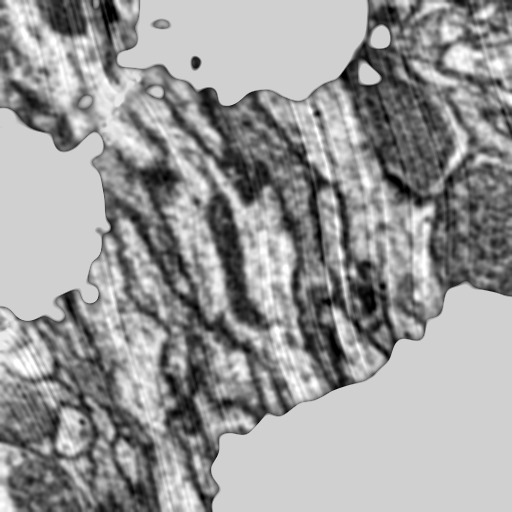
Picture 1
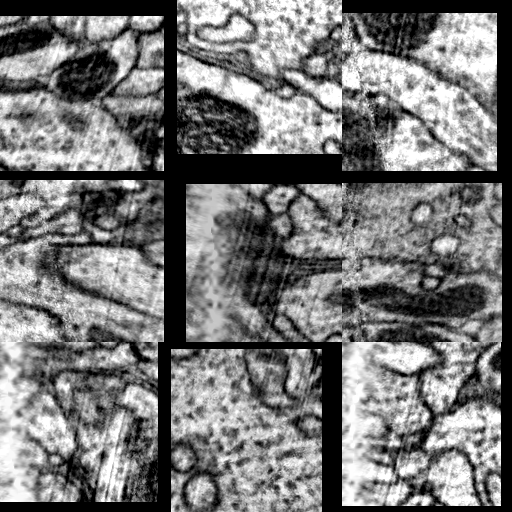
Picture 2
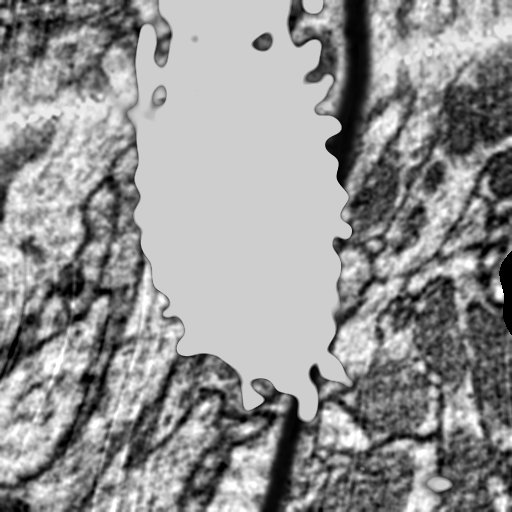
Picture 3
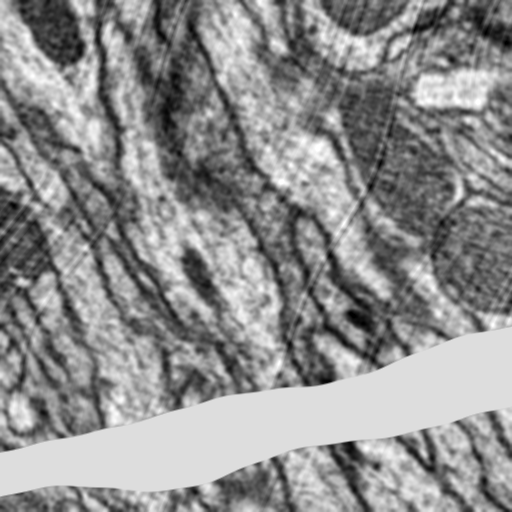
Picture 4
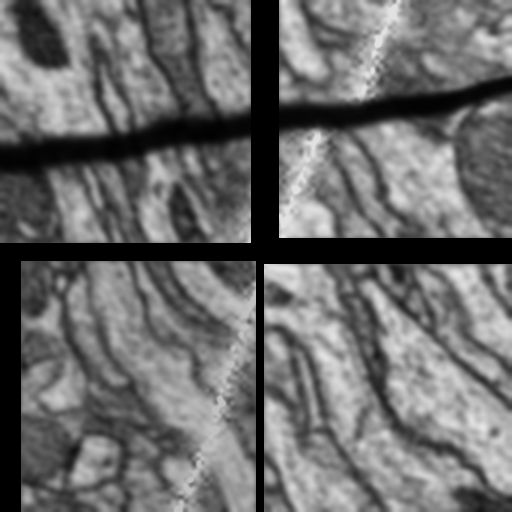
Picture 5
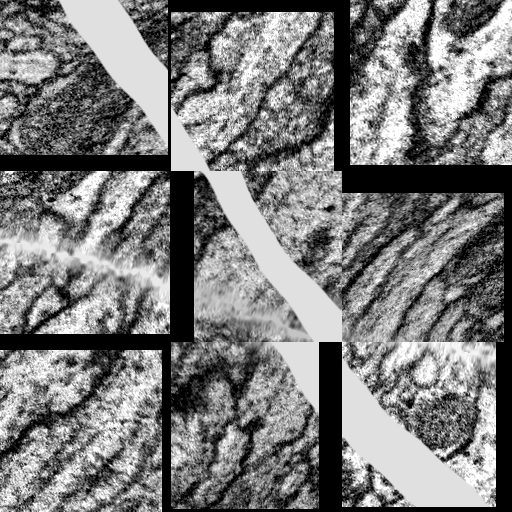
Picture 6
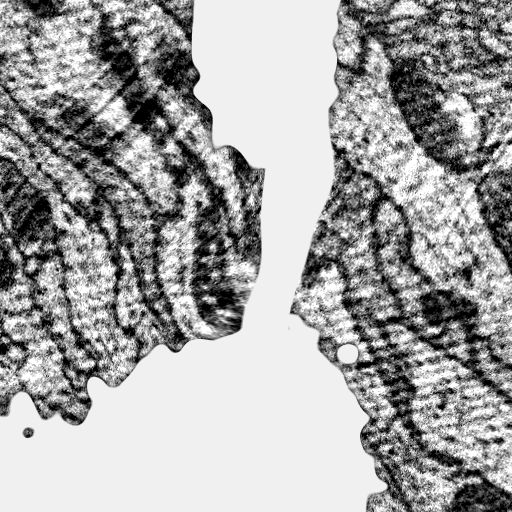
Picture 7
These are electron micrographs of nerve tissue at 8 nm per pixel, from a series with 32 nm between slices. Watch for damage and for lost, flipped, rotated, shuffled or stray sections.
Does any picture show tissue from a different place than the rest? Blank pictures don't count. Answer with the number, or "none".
2

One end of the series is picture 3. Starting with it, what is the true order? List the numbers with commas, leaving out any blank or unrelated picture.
3, 7, 5, 1, 4, 6

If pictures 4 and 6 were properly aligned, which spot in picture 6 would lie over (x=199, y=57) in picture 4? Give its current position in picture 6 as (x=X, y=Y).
(x=304, y=53)

